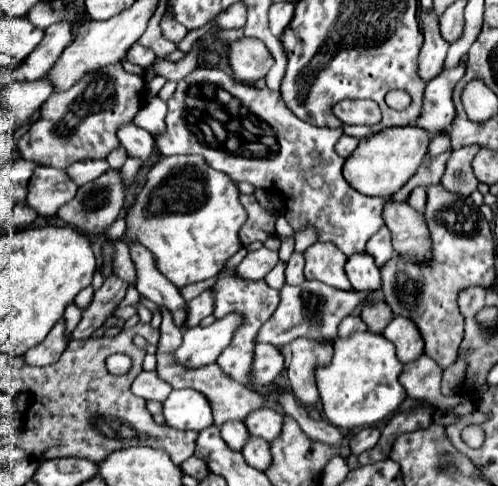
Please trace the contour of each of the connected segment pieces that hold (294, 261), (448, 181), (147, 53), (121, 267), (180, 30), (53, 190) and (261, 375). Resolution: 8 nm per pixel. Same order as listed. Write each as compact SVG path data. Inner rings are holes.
M293 252L291 260L287 262L287 268L285 268L285 282L287 282L287 284L303 284L303 282L305 282L303 264L305 264L303 254Z
M463 146L459 150L453 150L451 158L445 164L445 174L441 178L441 186L453 194L469 196L477 190L479 180L473 174L471 160L475 158L479 146Z
M133 44L133 48L127 52L125 58L131 64L137 64L141 68L149 68L153 64L153 60L155 60L155 54L153 54L153 50L149 50L149 48L141 46L141 44Z
M121 242L115 244L117 246L117 276L121 280L125 280L127 284L135 284L137 282L137 272L135 272L135 264L129 258L129 248Z
M161 20L161 32L163 32L163 36L167 38L167 40L171 40L171 42L175 42L175 44L179 44L185 36L187 36L187 28L185 26L181 26L181 24L177 24L175 20Z
M37 166L29 180L27 204L41 216L55 216L59 206L73 200L77 184L65 174L51 166Z
M257 344L253 362L253 376L257 384L273 382L283 370L283 360L285 360L283 354L273 344Z

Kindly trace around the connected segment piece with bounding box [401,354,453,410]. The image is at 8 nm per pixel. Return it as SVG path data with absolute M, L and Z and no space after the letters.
M427 354L419 356L417 360L405 364L401 372L401 384L409 398L413 400L429 400L437 404L437 408L453 406L453 398L445 398L439 392L441 384L441 366L437 366Z

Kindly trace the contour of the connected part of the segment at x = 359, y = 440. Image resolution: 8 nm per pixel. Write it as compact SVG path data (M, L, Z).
M363 428L363 430L359 430L359 432L351 438L351 442L349 442L351 454L359 456L361 452L371 450L371 448L377 444L379 434L381 434L381 432L379 432L379 428Z

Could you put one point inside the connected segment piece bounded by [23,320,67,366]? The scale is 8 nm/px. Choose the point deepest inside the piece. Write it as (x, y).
(49, 350)

